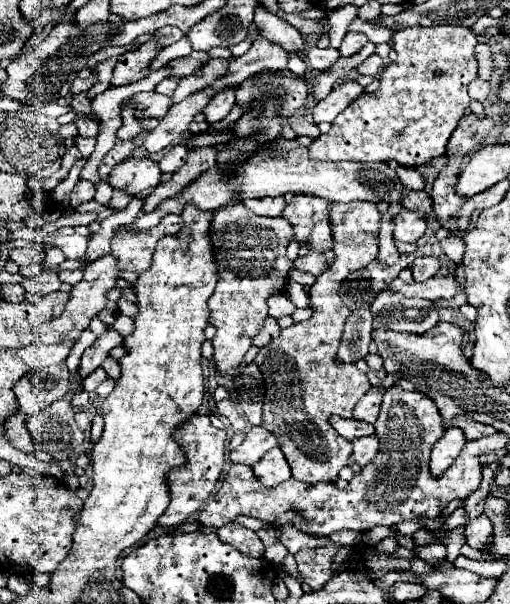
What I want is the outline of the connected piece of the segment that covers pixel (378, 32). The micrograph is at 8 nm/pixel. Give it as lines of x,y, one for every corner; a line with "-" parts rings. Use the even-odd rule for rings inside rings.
353,19
351,25
349,25
349,31
361,31
367,35
367,39
375,45
379,43
389,43
395,35
393,29
385,29
383,25
379,23
369,23
369,21
361,21
361,19

